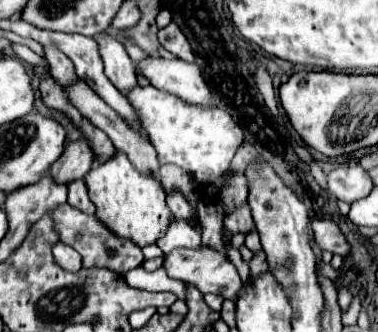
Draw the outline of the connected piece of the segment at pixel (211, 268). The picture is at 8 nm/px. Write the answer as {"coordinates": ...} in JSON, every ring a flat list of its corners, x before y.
{"coordinates":[[176,248,166,256,164,268,168,270,168,274,172,278,178,278,182,282,190,282,194,284,202,294,218,294,222,298,236,298,242,280,234,268,232,262,226,260,224,254,212,250,212,248,198,248,198,250,188,250,188,248]]}

